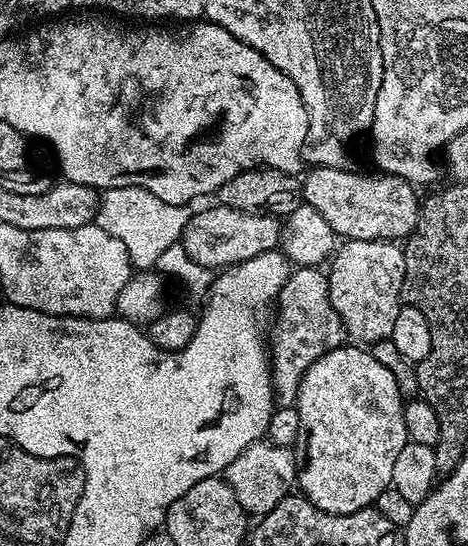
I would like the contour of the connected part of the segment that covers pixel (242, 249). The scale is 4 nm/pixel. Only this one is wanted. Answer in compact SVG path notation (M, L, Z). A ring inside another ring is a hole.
M217 204L216 209L204 209L189 216L182 238L186 251L194 262L213 271L219 271L235 262L270 253L277 248L282 232L282 221L276 215L243 213L225 205Z

